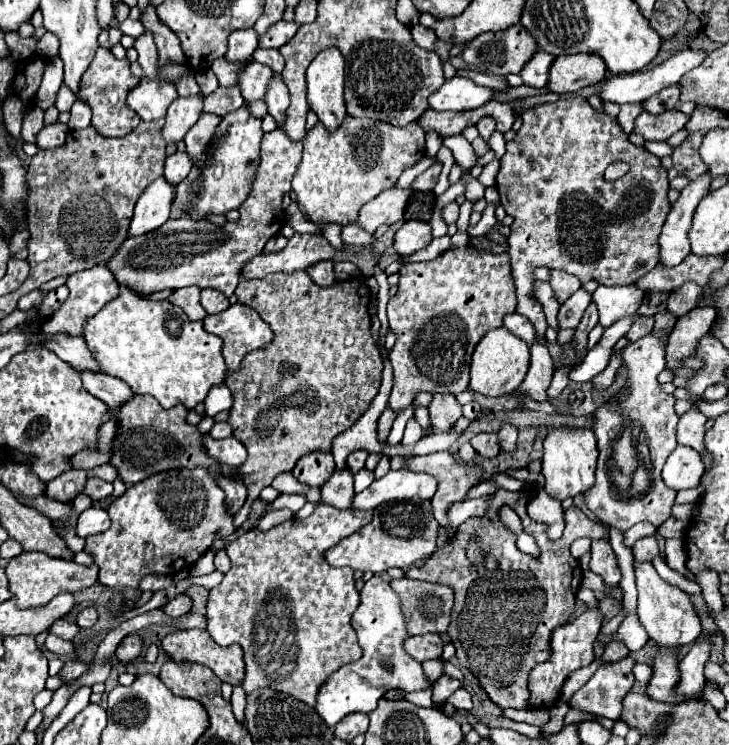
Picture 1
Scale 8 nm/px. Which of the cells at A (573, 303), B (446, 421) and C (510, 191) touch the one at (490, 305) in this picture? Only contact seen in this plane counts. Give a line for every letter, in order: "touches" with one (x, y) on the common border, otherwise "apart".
A: apart
B: touches (444, 394)
C: touches (513, 281)

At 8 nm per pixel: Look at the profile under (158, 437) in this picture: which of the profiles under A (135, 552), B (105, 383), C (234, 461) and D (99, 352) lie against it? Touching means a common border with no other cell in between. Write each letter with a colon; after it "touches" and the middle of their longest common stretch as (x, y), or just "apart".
A: touches (173, 470)
B: touches (122, 404)
C: touches (208, 454)
D: touches (162, 405)

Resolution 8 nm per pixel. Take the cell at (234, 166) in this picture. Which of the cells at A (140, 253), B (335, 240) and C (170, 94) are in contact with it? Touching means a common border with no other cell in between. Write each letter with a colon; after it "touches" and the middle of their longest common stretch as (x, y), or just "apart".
A: touches (255, 172)
B: apart
C: apart

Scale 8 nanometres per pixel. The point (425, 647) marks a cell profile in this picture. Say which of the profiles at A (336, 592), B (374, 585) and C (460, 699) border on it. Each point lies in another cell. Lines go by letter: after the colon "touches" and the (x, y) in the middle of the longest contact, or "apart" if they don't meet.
A: apart
B: touches (408, 652)
C: apart

